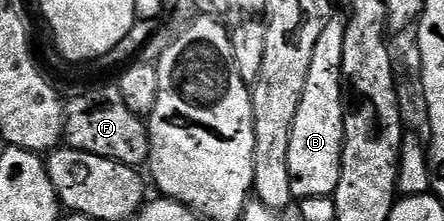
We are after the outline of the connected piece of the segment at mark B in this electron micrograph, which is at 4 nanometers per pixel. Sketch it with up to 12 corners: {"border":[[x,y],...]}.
{"border":[[345,22],[325,24],[289,140],[292,199],[332,197]]}

